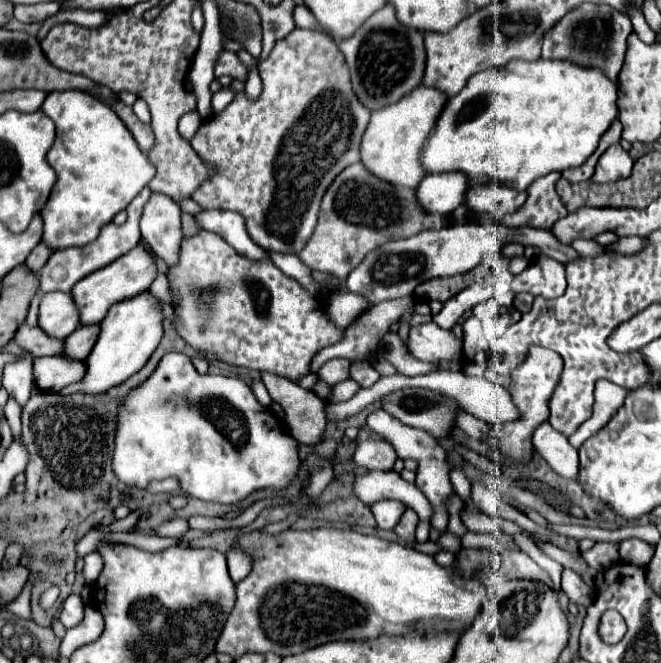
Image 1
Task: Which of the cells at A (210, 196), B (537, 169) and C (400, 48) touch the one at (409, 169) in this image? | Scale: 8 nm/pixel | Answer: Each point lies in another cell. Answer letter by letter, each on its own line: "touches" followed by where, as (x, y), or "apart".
A: touches (361, 137)
B: touches (427, 136)
C: touches (398, 101)

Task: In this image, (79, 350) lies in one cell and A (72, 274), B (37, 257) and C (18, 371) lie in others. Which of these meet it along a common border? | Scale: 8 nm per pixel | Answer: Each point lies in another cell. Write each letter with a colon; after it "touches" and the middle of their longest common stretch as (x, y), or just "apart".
A: apart
B: apart
C: apart

